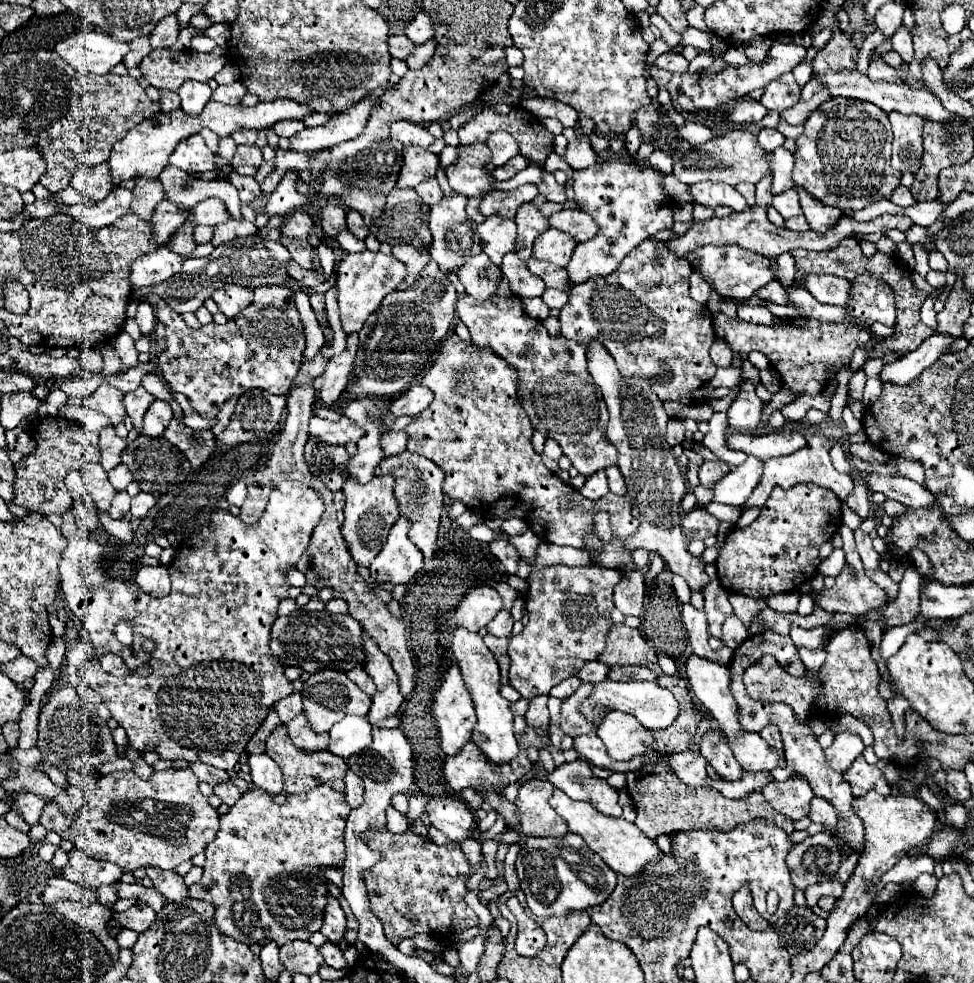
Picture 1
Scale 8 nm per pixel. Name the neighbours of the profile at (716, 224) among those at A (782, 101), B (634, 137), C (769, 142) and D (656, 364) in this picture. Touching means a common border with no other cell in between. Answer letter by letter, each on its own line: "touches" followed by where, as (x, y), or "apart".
A: apart
B: apart
C: apart
D: touches (671, 252)

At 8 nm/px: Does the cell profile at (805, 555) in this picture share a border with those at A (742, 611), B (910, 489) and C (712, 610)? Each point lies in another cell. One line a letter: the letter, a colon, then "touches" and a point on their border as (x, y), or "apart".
A: touches (748, 594)
B: apart
C: touches (723, 585)

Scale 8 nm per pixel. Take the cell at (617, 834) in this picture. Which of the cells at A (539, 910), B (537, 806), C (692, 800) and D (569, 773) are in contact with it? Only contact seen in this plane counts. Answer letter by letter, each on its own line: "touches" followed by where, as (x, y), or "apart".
A: touches (594, 851)
B: touches (557, 811)
C: touches (642, 831)
D: touches (585, 802)

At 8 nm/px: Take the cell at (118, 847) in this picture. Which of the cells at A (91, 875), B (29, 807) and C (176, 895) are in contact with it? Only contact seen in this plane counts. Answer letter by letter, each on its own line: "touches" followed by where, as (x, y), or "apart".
A: touches (99, 859)
B: touches (42, 812)
C: touches (160, 868)

